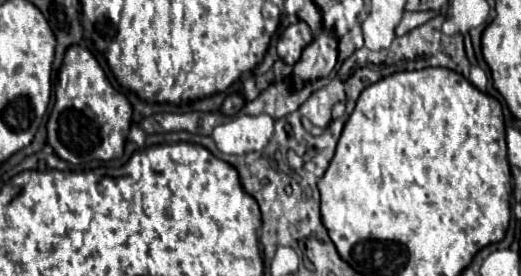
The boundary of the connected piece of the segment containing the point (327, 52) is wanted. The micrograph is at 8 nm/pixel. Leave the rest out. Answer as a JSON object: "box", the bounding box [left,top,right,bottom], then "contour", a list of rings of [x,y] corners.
{"box":[293,29,339,89],"contour":[[[323,29],[311,45],[303,51],[301,59],[293,67],[293,85],[299,89],[305,81],[313,81],[319,77],[327,77],[335,63],[339,53],[339,39],[331,29]]]}

